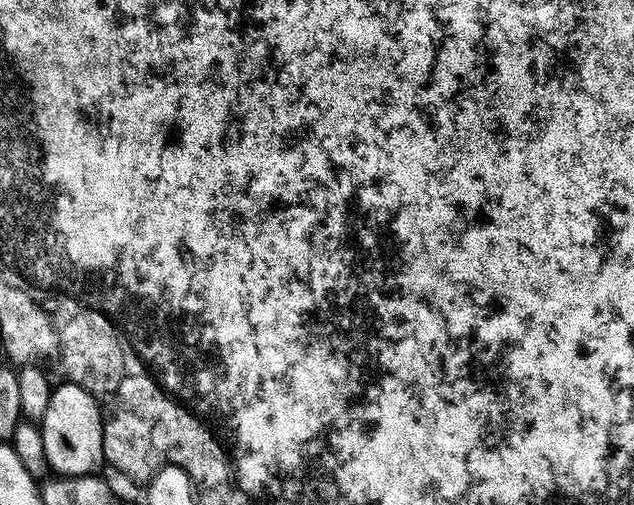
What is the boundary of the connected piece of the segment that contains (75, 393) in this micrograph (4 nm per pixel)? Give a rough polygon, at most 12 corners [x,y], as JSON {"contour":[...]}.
{"contour":[[67,381],[39,424],[57,476],[96,475],[104,421],[96,396]]}

